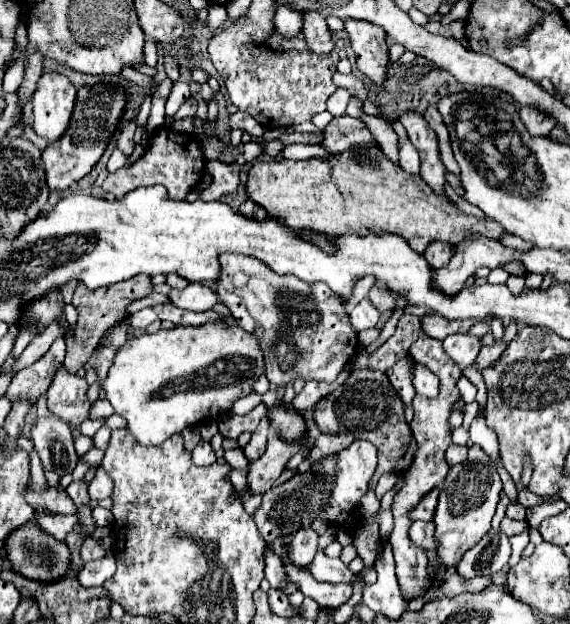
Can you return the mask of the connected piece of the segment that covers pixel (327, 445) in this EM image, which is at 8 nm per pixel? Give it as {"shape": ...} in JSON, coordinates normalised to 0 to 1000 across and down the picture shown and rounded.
{"shape":[[[563,694],[553,707],[553,716],[574,729],[574,726],[588,726],[588,723],[598,723],[605,720],[609,713],[616,713],[619,700],[616,697],[574,697],[574,694]]]}

